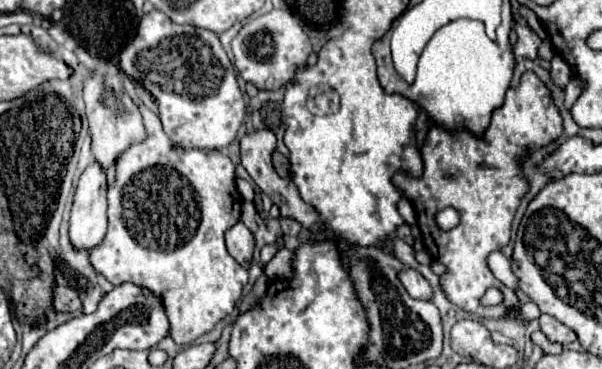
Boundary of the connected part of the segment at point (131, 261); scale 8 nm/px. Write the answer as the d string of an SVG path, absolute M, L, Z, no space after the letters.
M136 94L132 98L140 106L148 138L128 148L116 162L116 184L108 190L108 234L100 246L90 250L90 262L114 286L132 282L160 296L170 320L170 336L176 344L186 346L230 316L248 284L248 270L228 254L224 244L224 232L240 220L242 198L232 180L236 176L228 156L218 150L202 152L176 146L162 130L160 118L142 106Z

